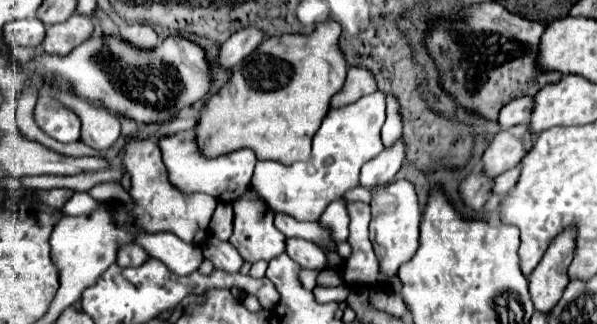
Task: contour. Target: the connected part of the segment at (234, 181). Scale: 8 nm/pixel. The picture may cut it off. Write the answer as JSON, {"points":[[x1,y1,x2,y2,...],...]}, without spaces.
{"points":[[192,130,180,131,174,136,160,138,158,146,162,150,162,158,168,168,168,180,170,184,176,184,180,192,186,192,186,194,202,192,202,194,214,196,220,202,234,202,250,186,250,178,256,166,256,154,248,148,236,150,218,158,204,158,196,148]]}

